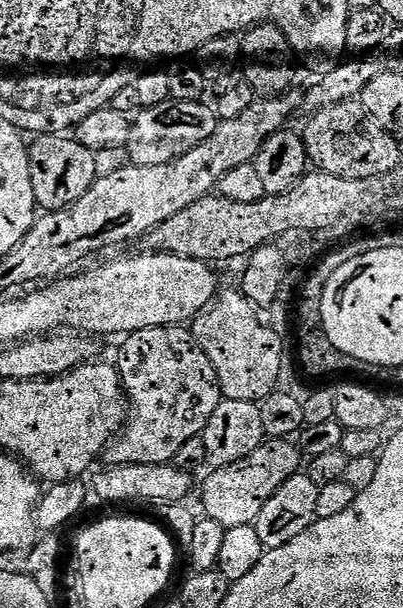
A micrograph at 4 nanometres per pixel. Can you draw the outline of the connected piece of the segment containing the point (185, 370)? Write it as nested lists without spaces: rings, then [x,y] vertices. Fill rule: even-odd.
[[[184,326],[175,327],[152,327],[151,329],[139,329],[132,331],[124,340],[125,343],[121,347],[121,352],[115,358],[115,366],[117,372],[121,374],[121,384],[125,386],[125,397],[128,406],[131,408],[131,414],[128,416],[127,422],[123,430],[114,438],[111,446],[107,451],[107,459],[110,464],[118,463],[134,463],[135,465],[159,465],[160,463],[172,464],[179,449],[190,441],[190,439],[200,436],[205,430],[207,421],[211,421],[211,413],[215,413],[215,409],[221,404],[222,394],[221,386],[217,383],[217,374],[211,365],[211,361],[207,357],[207,353],[203,353],[201,346],[193,340],[192,330],[186,329]]]

